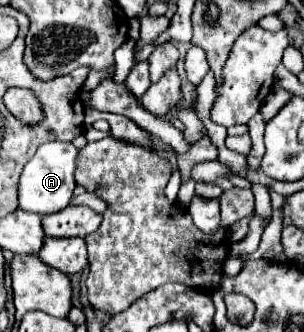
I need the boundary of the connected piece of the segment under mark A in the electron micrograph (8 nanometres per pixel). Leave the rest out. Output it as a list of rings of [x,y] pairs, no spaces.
[[[47,142],[41,144],[35,156],[25,164],[19,178],[19,208],[35,214],[53,214],[63,210],[73,198],[73,170],[77,148],[71,142]]]

